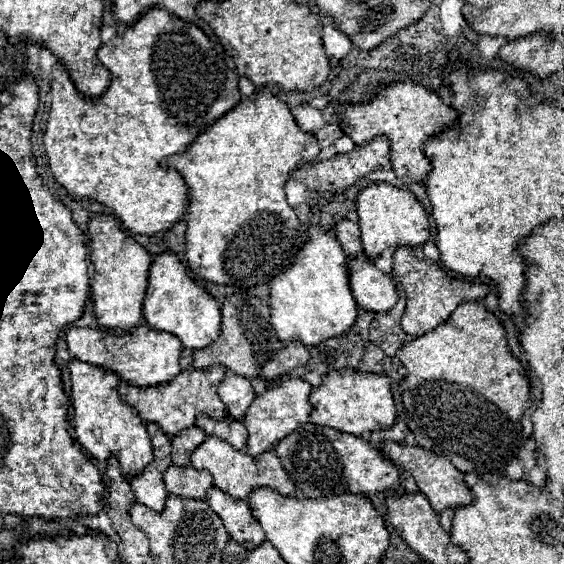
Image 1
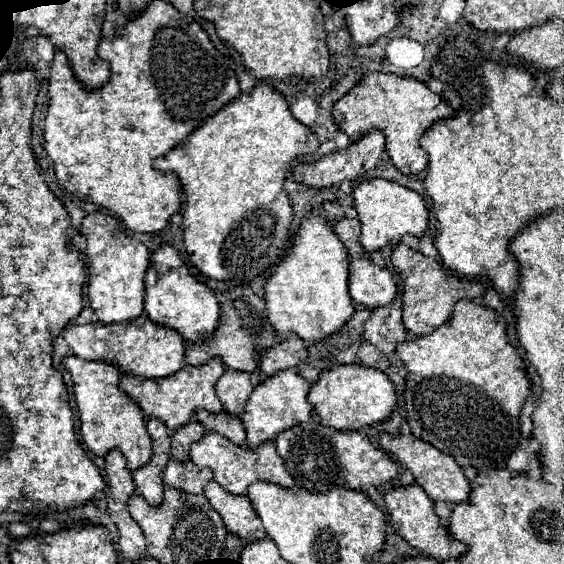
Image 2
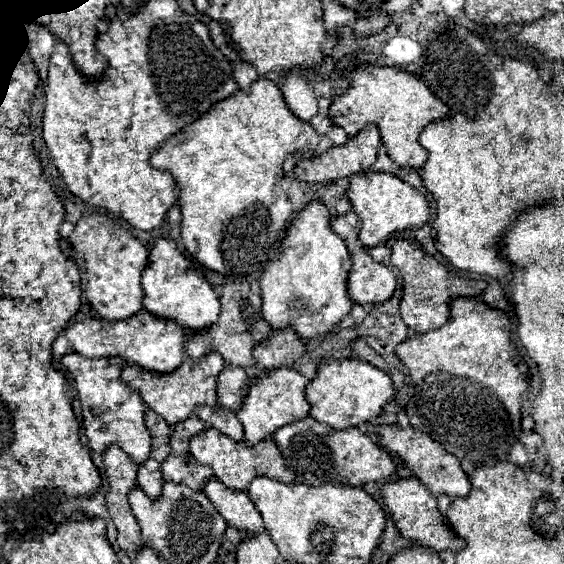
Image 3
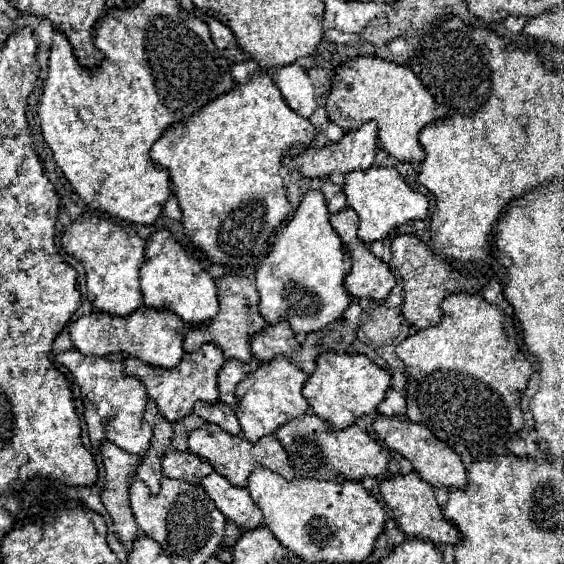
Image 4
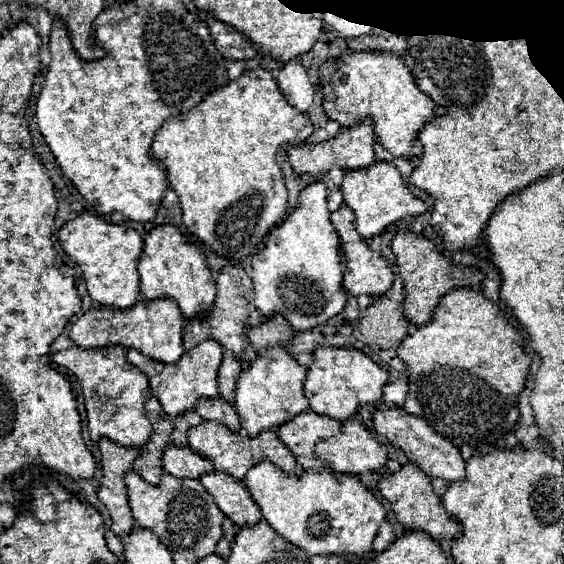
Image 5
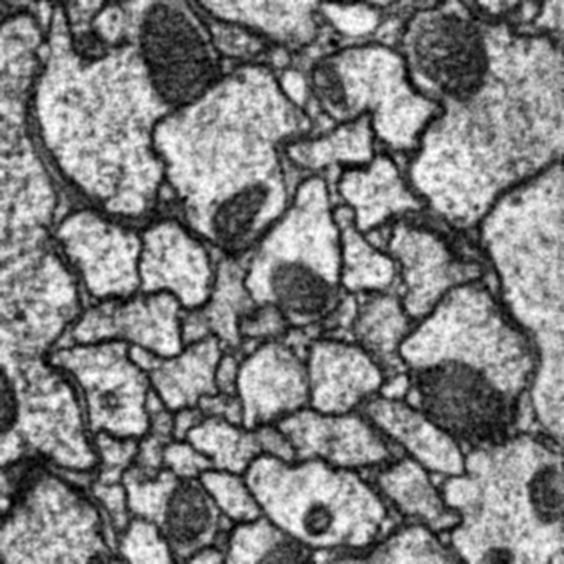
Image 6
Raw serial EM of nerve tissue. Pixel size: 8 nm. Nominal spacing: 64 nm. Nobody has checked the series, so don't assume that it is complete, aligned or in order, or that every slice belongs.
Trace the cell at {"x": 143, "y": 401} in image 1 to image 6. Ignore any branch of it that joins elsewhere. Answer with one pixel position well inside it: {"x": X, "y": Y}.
{"x": 180, "y": 382}

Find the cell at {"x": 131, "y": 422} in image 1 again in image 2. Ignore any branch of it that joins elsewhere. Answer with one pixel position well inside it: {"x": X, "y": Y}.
{"x": 110, "y": 419}

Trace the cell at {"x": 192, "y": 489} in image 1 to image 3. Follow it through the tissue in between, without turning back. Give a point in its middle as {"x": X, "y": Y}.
{"x": 182, "y": 468}

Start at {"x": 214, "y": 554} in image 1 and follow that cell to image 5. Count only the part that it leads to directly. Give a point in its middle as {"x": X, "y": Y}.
{"x": 182, "y": 514}

